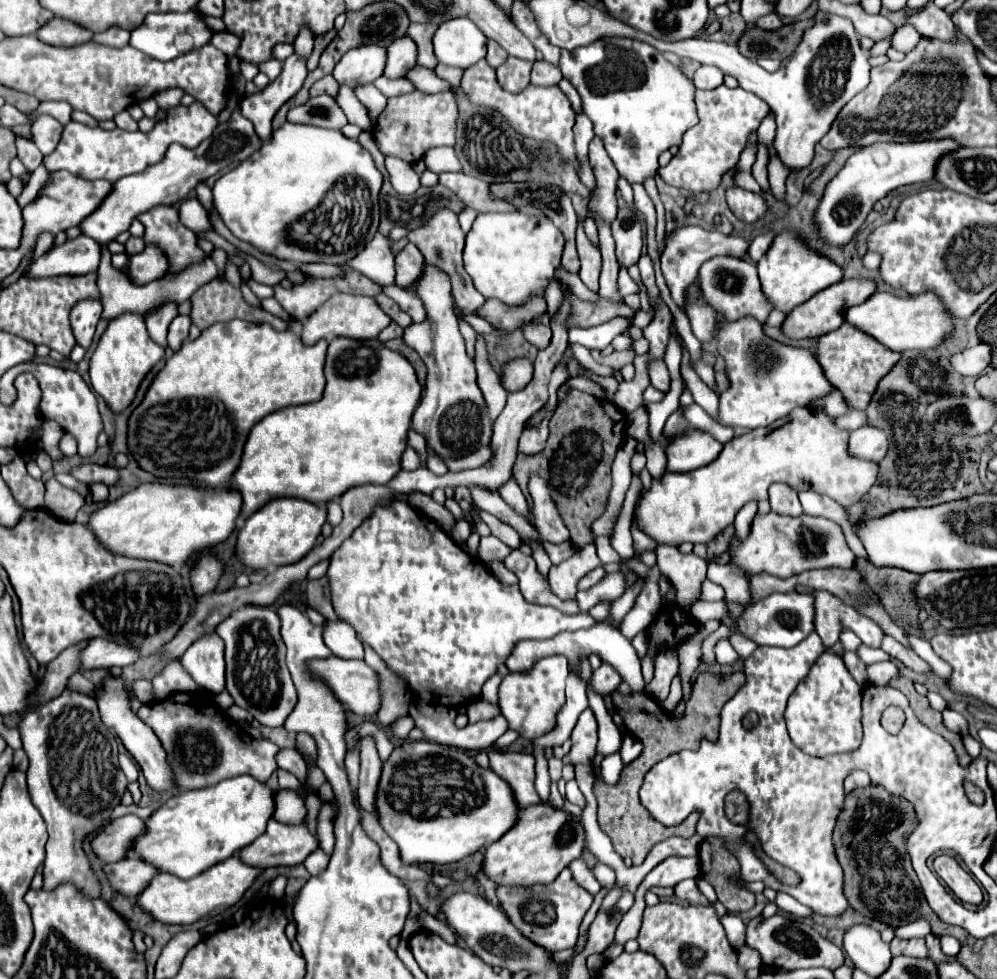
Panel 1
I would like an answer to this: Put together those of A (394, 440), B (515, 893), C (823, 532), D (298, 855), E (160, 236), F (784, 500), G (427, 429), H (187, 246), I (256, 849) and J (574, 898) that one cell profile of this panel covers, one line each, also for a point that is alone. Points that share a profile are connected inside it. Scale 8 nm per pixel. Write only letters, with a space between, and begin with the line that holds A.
A
B J
C
D I
E H
F
G

